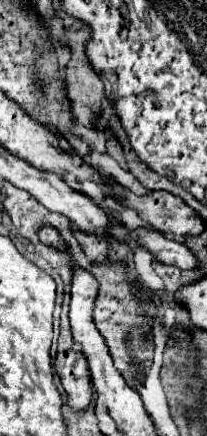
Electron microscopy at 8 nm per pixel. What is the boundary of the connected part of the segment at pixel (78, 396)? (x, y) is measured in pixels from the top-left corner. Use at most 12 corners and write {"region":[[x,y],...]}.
{"region":[[81,350],[59,352],[55,368],[73,410],[93,400]]}

